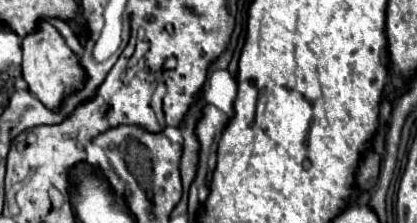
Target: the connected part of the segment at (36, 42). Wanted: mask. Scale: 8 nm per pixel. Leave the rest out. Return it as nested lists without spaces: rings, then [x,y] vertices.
[[[41,22],[37,32],[23,38],[23,78],[29,90],[51,110],[61,108],[63,100],[73,92],[79,92],[87,82],[87,72],[79,64],[79,58],[65,44],[63,36],[49,22]]]

